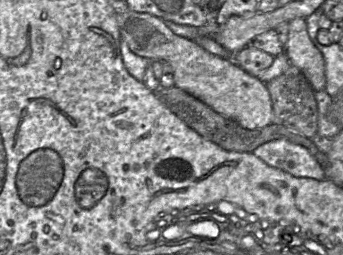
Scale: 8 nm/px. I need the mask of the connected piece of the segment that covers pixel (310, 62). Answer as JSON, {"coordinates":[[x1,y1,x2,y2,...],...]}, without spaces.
{"coordinates":[[295,18,288,23,288,27,285,54,291,65,303,73,315,92,324,90,325,60,309,37,306,20]]}

